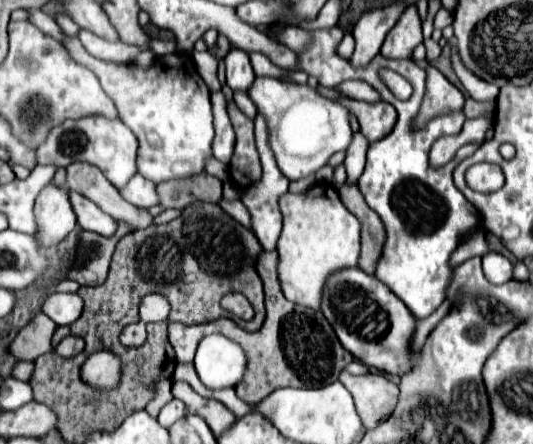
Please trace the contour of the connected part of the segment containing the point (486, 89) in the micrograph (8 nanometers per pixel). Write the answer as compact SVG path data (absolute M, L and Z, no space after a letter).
M451 43L451 65L453 65L453 69L455 69L459 81L463 83L463 87L467 89L467 93L469 93L475 101L495 101L495 99L497 99L499 87L493 85L493 83L487 83L487 81L479 79L475 73L471 73L471 71L463 65L463 61L461 61L459 53L457 53L457 47L455 47L453 43Z

